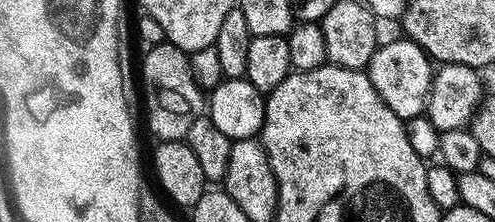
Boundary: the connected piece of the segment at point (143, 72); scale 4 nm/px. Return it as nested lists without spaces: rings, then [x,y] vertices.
[[[171,43],[155,44],[139,64],[139,80],[145,83],[145,108],[149,111],[149,128],[158,141],[184,141],[191,122],[198,120],[207,108],[206,93],[198,86],[190,53]]]

